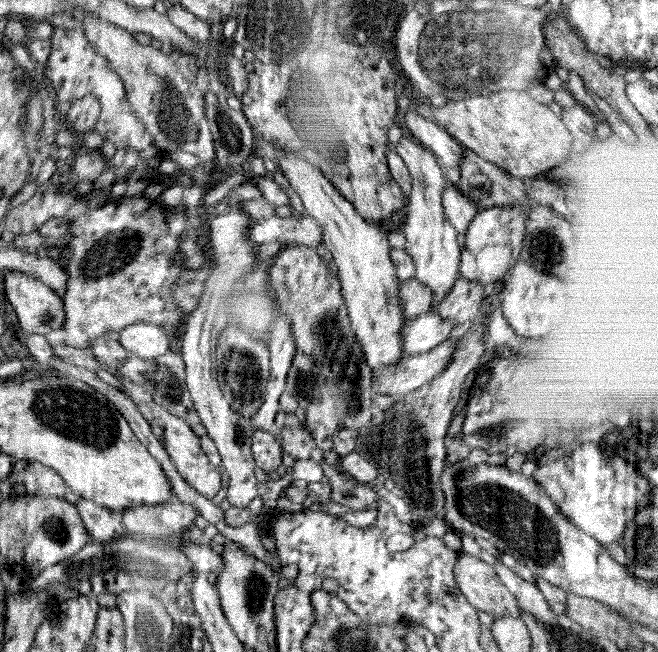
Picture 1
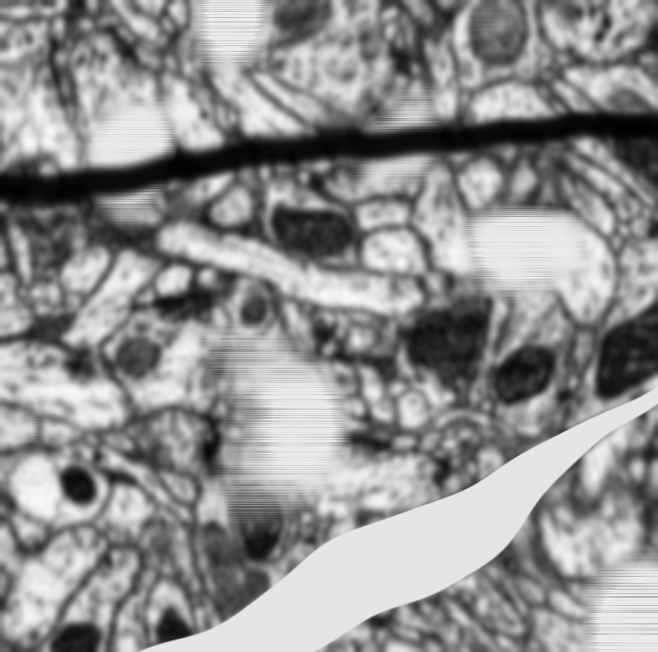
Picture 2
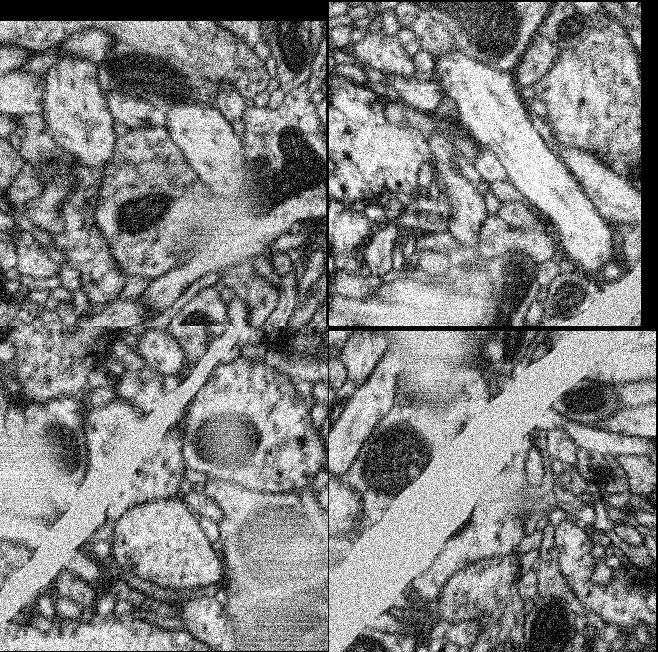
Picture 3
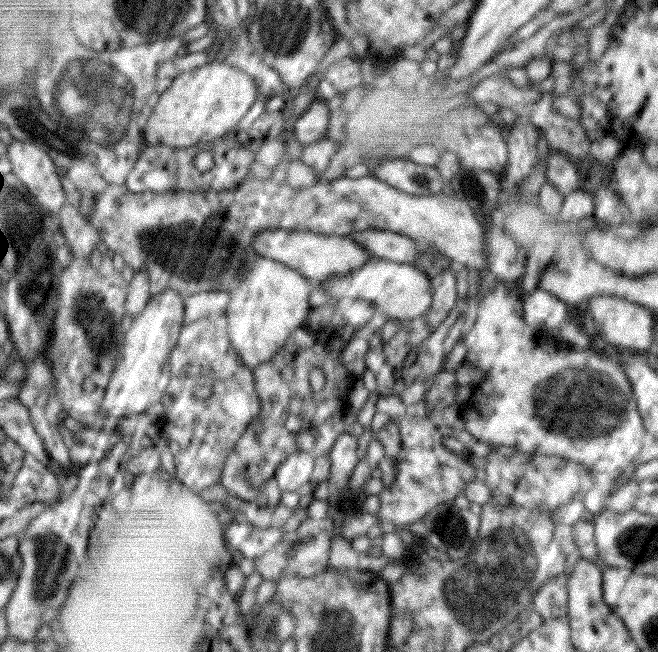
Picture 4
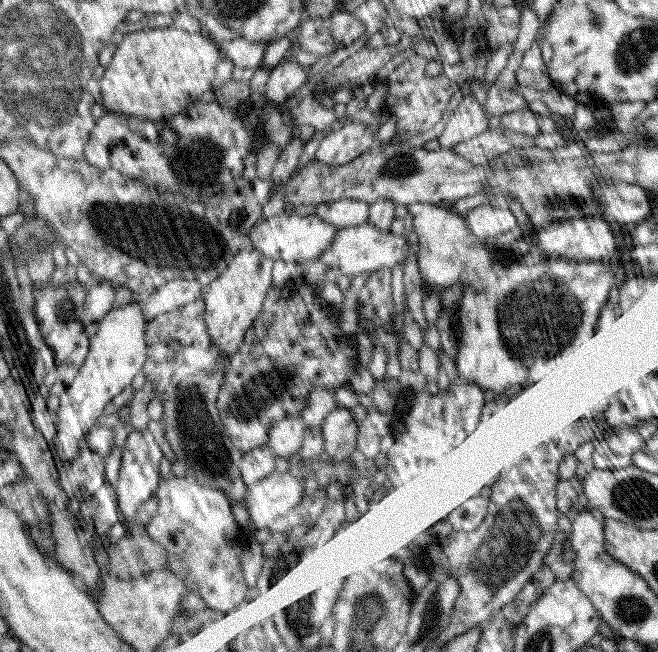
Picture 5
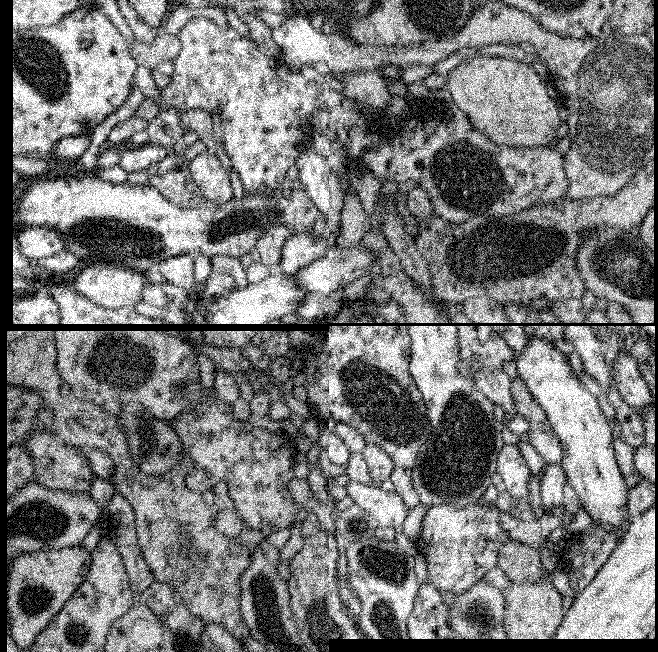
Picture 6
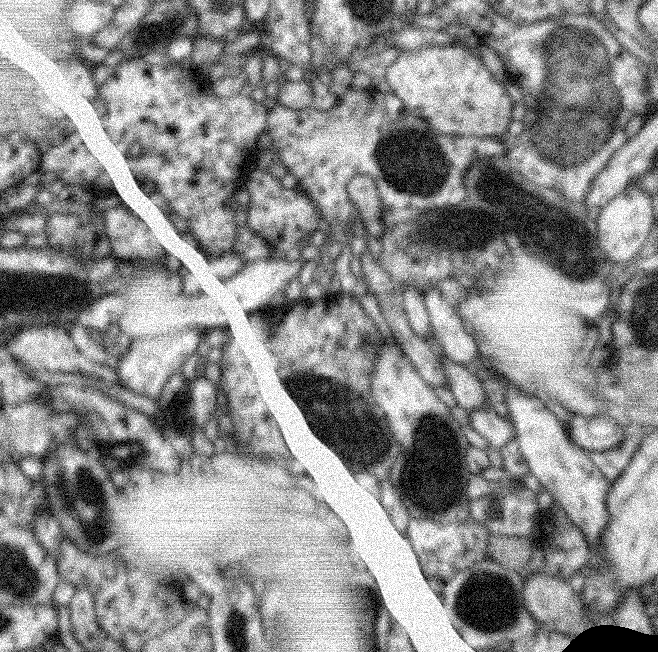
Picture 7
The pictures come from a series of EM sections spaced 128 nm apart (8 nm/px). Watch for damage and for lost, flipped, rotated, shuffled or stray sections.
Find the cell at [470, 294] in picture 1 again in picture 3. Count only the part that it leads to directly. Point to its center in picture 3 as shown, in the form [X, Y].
[132, 113]

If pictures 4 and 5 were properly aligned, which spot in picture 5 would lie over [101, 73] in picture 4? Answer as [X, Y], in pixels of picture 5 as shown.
[43, 21]

